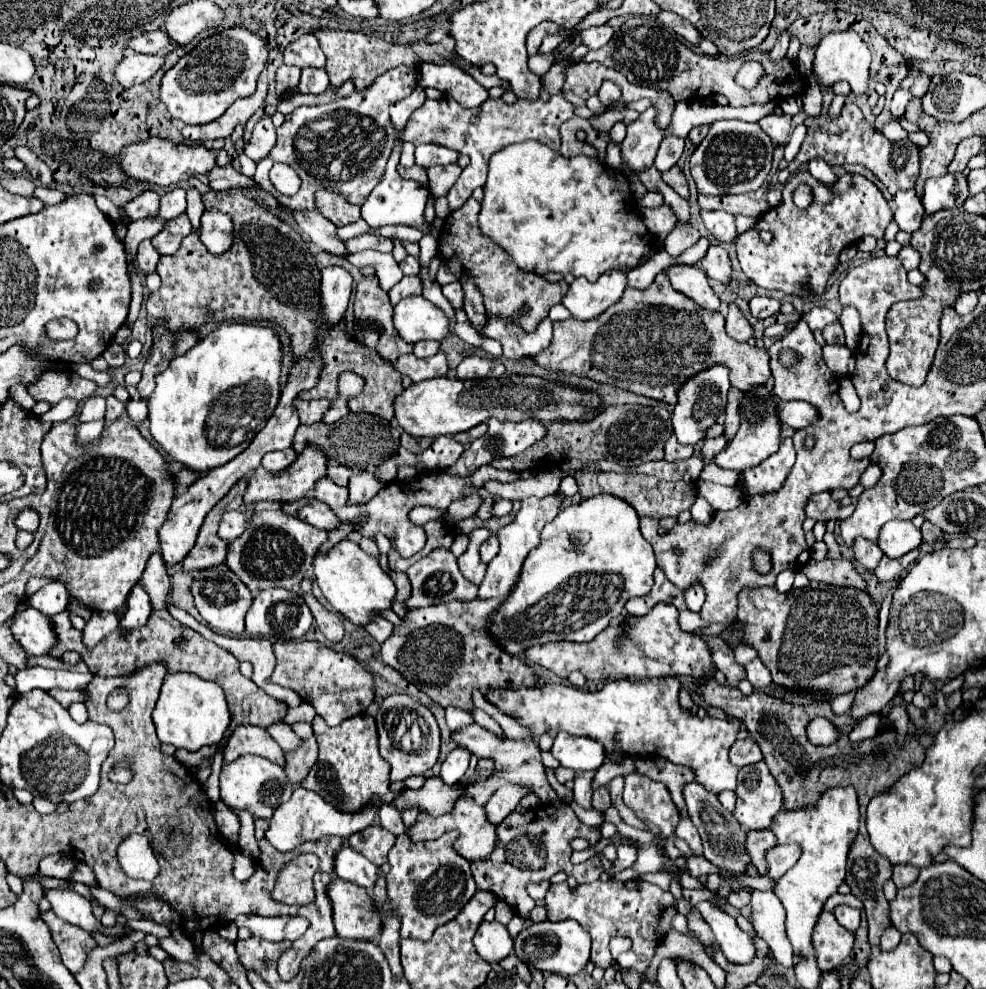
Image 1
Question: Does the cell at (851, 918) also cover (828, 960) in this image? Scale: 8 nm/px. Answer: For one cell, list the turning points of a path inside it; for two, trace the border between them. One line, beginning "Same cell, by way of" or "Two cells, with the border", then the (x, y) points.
Two cells, with the border (833, 912), (835, 918), (837, 919), (837, 922), (841, 924), (843, 928), (847, 928), (847, 930), (850, 930), (851, 932), (855, 933)

